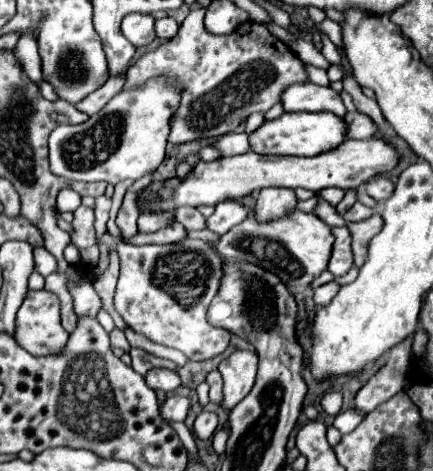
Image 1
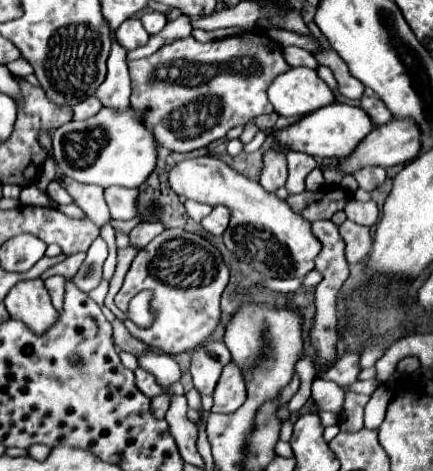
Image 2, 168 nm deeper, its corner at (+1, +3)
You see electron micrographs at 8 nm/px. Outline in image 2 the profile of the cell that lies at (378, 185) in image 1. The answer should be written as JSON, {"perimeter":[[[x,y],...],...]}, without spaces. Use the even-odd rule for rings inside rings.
{"perimeter":[[[367,167],[367,169],[361,169],[361,171],[353,173],[353,177],[357,179],[357,183],[359,183],[361,189],[365,189],[365,191],[371,193],[379,185],[383,185],[383,181],[385,181],[385,169],[383,167]]]}

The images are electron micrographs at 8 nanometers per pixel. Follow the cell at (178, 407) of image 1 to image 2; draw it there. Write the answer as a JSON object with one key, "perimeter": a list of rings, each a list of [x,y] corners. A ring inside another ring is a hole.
{"perimeter":[[[157,395],[157,397],[153,397],[153,399],[151,399],[153,415],[155,415],[157,419],[163,419],[163,417],[165,417],[165,413],[167,413],[169,405],[171,405],[171,399],[169,399],[169,395]]]}

